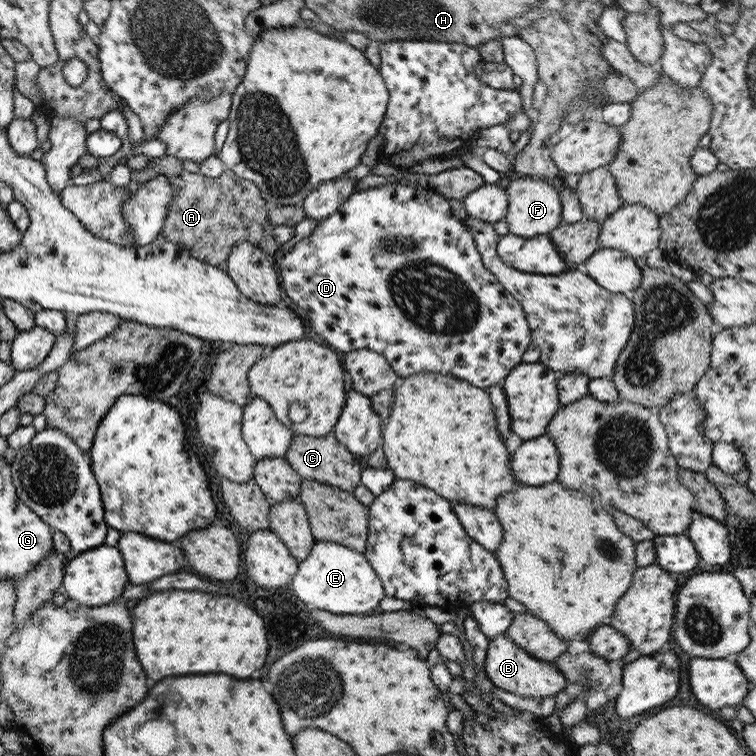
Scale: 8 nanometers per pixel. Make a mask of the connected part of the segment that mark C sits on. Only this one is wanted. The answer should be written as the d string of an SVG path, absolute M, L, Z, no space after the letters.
M332 433L320 437L293 435L284 458L301 480L315 480L351 492L360 481L361 460L351 454Z

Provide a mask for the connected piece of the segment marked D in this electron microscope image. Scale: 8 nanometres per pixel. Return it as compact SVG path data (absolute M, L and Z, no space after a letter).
M387 184L383 186L376 186L375 188L367 189L359 191L359 193L354 193L349 196L349 198L345 199L345 202L339 206L338 210L335 210L333 214L327 216L327 218L322 218L321 221L316 222L316 226L311 232L311 235L307 236L307 238L303 238L295 243L287 252L284 254L280 254L276 257L276 267L277 274L279 276L279 285L282 286L282 294L285 296L285 301L291 305L293 311L295 311L300 317L303 317L306 320L305 330L308 332L310 337L316 336L319 334L323 337L323 342L325 342L327 347L331 349L337 350L339 354L345 354L351 352L351 350L359 350L359 349L367 349L380 354L385 358L385 360L389 363L389 366L396 372L396 374L400 377L406 377L413 373L418 372L434 372L439 374L444 374L460 381L468 382L473 386L476 386L480 389L489 388L490 386L501 386L503 384L503 378L507 376L507 373L513 368L516 364L522 362L522 354L524 350L529 347L531 338L529 327L525 318L525 313L519 303L499 284L499 282L495 281L495 277L487 271L487 269L483 269L483 265L481 265L481 257L479 257L479 253L476 251L475 244L473 243L473 238L471 234L467 231L467 228L463 225L463 222L460 219L455 218L452 214L451 209L449 209L447 199L443 199L440 195L437 195L432 190L427 190L426 188L417 188L412 185L400 185L400 184Z

